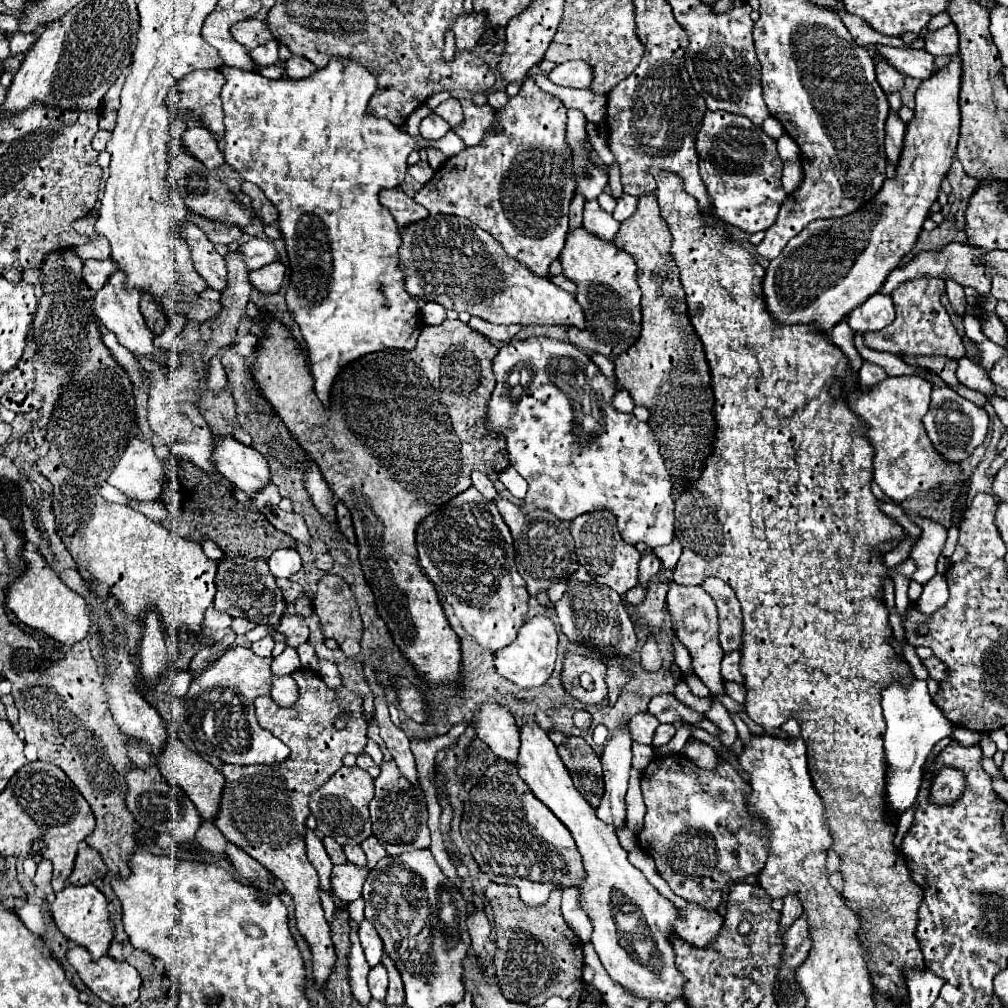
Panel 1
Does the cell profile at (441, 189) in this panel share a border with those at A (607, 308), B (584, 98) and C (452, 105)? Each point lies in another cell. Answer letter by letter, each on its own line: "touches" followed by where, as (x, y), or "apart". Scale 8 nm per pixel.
A: touches (565, 240)
B: touches (549, 92)
C: apart

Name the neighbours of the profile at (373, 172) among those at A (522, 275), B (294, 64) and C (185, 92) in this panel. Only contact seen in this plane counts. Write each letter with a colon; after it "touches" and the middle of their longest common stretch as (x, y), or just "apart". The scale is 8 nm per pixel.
A: touches (400, 269)
B: touches (304, 77)
C: touches (222, 104)

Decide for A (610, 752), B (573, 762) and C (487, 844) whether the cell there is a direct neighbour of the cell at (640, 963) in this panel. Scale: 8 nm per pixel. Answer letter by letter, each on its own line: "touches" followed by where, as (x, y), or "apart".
A: touches (604, 821)
B: touches (572, 780)
C: touches (557, 819)

